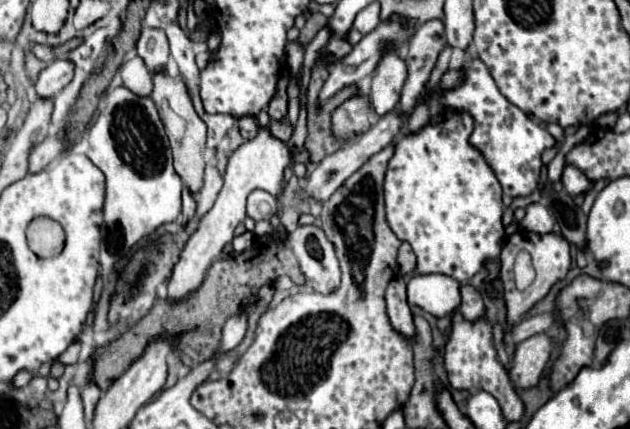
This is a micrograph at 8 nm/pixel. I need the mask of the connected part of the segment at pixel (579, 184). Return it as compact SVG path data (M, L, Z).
M566 165L564 167L564 175L562 175L562 183L564 183L564 189L574 197L574 195L580 195L580 193L586 193L590 189L590 181L586 179L586 175L582 175L582 171L578 171L576 167L572 165Z

